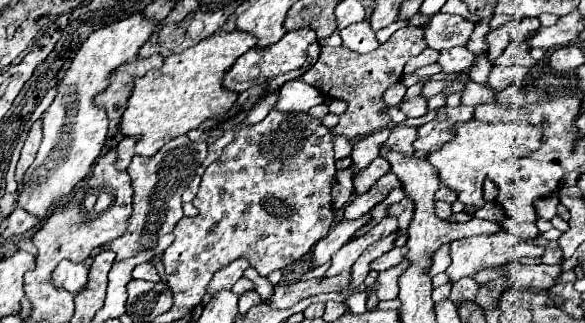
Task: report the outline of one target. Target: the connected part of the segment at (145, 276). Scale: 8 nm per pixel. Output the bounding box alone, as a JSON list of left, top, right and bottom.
[133,262,161,282]

